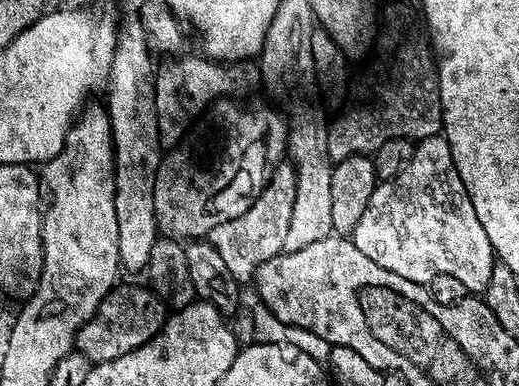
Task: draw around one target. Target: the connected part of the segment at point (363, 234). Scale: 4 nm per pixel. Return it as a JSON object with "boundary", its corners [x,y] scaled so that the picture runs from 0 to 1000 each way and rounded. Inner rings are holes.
{"boundary":[[[850,347],[809,360],[802,381],[800,404],[780,443],[765,461],[736,469],[719,495],[707,549],[680,596],[676,622],[699,663],[723,674],[730,694],[776,715],[776,725],[825,736],[838,715],[877,715],[906,764],[933,764],[950,712],[950,635],[946,622],[938,622],[938,601],[931,601],[931,580],[923,580],[923,560],[915,560],[915,528],[908,528],[892,466],[884,466],[869,383]]]}

